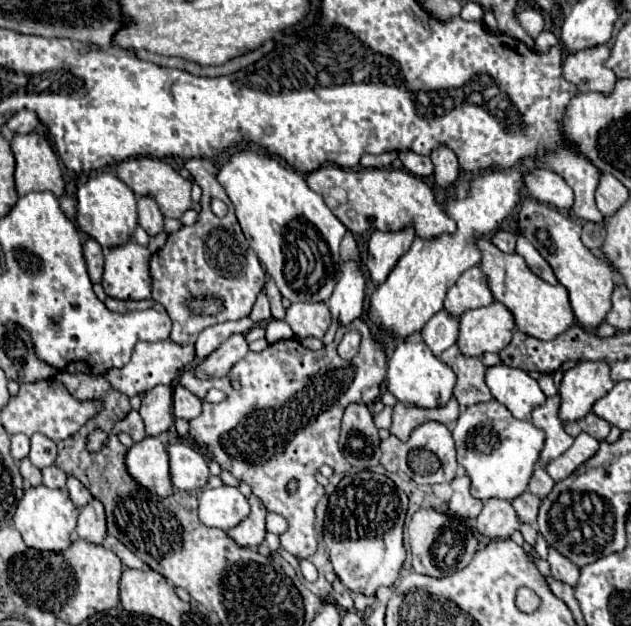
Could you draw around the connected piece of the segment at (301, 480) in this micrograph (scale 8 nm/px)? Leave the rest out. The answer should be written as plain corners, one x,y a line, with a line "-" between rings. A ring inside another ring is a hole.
362,319
342,325
334,343
324,345
318,351
306,349
296,339
276,341
260,353
250,351
228,371
228,375
220,379
200,379
194,369
180,375
180,385
190,389
202,401
212,387
226,393
226,399
220,403
204,401
204,411
190,421
188,435
202,449
206,447
208,453
218,459
222,469
248,483
252,493
264,501
266,509
288,521
288,531
280,535
280,547
294,557
310,557
318,545
314,531
314,509
324,495
322,489
318,489
320,485
314,479
314,473
322,465
330,465
336,473
346,473
352,469
338,449
342,413
350,403
374,403
380,395
380,383
384,377
386,353
-
352,327
362,333
362,347
348,363
336,353
336,347
340,337
346,331
352,331
-
232,381
240,383
240,391
232,389
-
292,477
298,479
298,491
288,495
286,483

